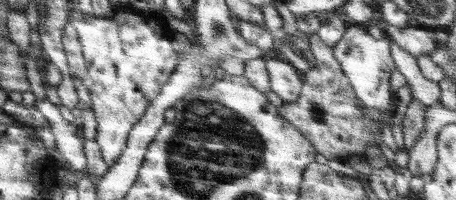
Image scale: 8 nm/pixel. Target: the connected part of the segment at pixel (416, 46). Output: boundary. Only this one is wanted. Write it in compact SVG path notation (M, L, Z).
M389 24L384 32L387 37L398 44L398 47L415 55L415 57L429 55L437 49L435 40L431 38L427 27L411 24L406 29L400 29Z

